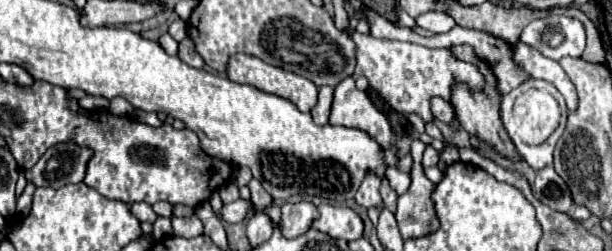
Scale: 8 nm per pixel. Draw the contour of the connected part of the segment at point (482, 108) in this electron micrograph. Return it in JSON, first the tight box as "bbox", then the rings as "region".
{"bbox":[451,46,519,160],"region":[[[451,46],[451,52],[455,54],[455,58],[459,58],[459,60],[463,60],[463,62],[471,62],[473,66],[477,66],[479,72],[485,76],[485,86],[483,86],[481,90],[471,90],[469,86],[463,86],[461,82],[455,82],[455,86],[451,86],[451,106],[453,106],[453,110],[455,110],[455,118],[459,120],[459,124],[461,124],[471,136],[493,144],[501,154],[505,154],[505,156],[517,160],[519,154],[517,154],[517,150],[515,150],[511,138],[507,136],[507,132],[505,132],[505,128],[503,128],[503,122],[501,122],[501,116],[499,116],[499,98],[497,98],[497,90],[495,90],[495,78],[493,78],[493,74],[491,74],[489,66],[473,54],[471,46]]]}

